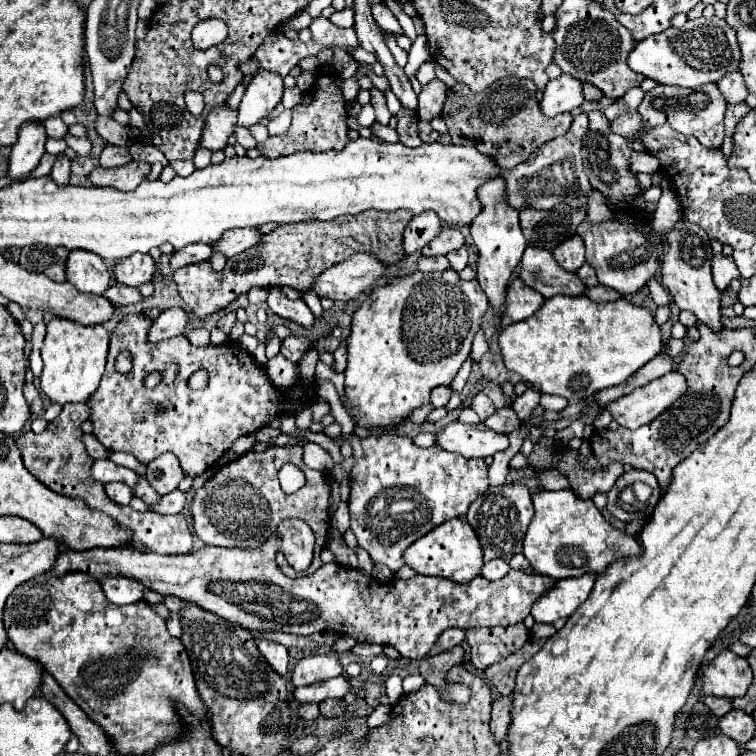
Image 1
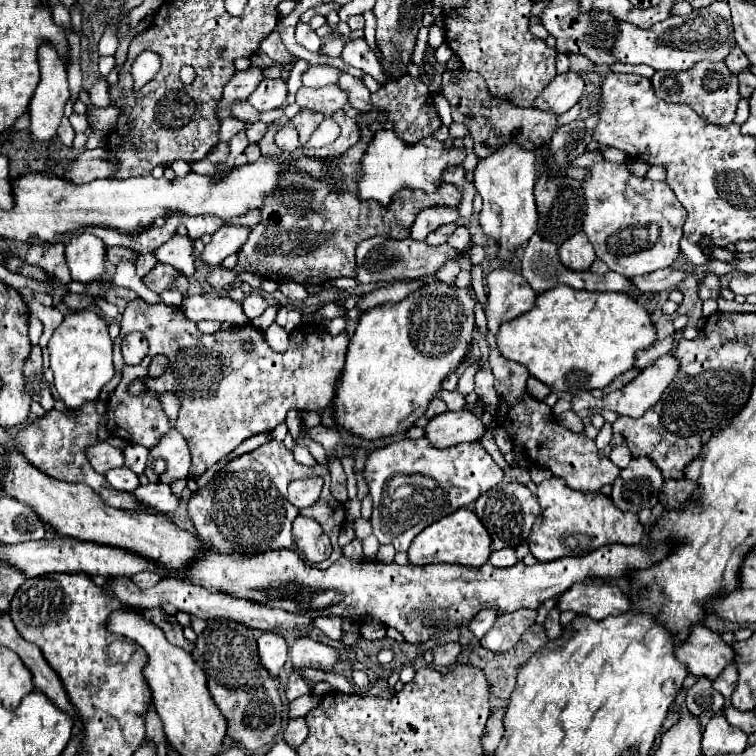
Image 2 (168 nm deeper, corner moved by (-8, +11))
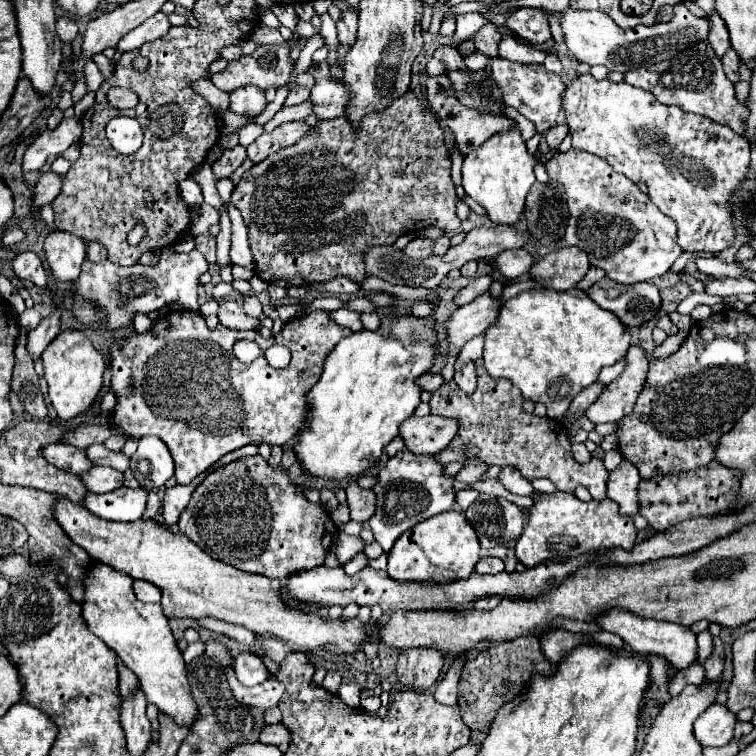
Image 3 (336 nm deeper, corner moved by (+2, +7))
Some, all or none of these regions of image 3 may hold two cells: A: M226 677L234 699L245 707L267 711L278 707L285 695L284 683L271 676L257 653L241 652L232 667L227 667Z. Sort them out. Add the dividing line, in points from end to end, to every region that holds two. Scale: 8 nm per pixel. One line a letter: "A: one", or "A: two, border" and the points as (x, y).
A: two, border (232, 666), (236, 678), (246, 686), (260, 683), (270, 676)

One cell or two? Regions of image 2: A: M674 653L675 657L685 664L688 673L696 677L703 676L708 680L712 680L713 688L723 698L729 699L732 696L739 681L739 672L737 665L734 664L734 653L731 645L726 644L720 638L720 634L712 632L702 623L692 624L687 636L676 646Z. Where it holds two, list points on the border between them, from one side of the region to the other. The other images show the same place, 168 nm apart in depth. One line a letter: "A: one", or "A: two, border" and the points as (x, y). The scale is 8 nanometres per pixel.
A: two, border (733, 663), (729, 663), (714, 680)

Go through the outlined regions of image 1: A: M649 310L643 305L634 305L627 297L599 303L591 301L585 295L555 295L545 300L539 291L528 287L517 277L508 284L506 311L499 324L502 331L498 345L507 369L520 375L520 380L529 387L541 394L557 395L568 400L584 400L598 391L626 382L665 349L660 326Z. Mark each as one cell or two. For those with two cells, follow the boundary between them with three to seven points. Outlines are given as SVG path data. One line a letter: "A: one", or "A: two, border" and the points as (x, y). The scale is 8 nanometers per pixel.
A: two, border (546, 300), (531, 316), (517, 322), (512, 322), (502, 328)

